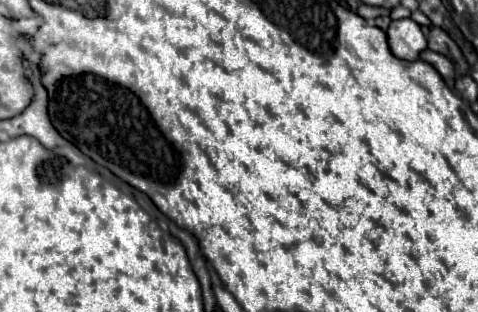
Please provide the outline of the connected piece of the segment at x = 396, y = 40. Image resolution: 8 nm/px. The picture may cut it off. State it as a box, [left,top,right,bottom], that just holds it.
[386,19,428,61]

